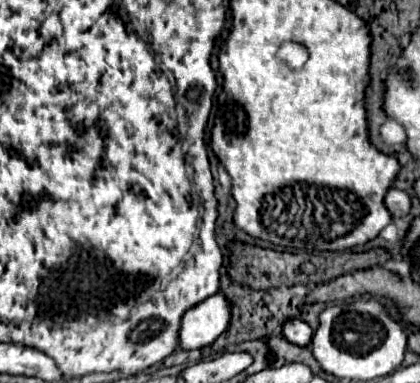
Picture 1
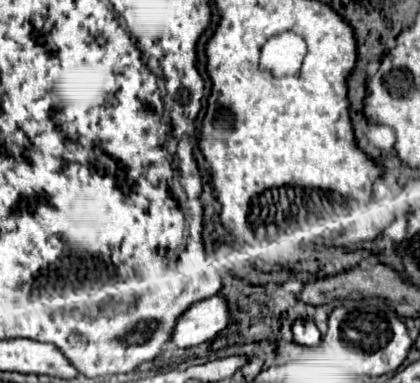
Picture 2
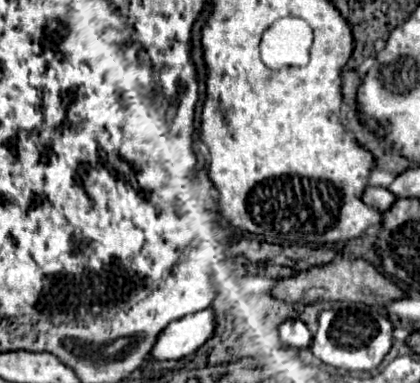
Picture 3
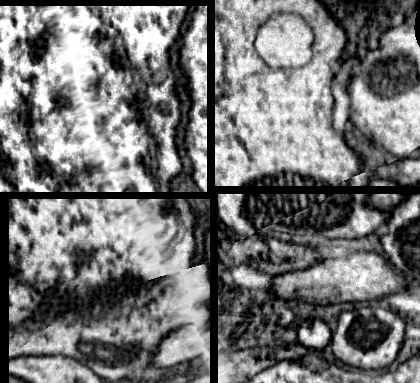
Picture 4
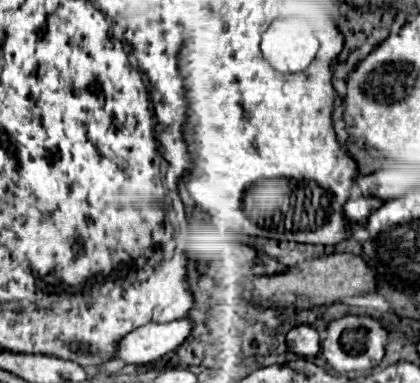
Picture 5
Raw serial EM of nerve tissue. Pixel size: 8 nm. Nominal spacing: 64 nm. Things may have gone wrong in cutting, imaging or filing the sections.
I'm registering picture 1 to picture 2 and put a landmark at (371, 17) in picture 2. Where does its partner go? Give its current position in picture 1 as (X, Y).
(378, 14)

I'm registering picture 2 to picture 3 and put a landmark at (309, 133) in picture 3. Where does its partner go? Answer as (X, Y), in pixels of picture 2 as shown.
(306, 143)

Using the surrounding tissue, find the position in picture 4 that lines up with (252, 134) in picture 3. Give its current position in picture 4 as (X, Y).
(250, 132)

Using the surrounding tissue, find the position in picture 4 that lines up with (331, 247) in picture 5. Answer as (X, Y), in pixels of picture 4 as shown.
(343, 243)

